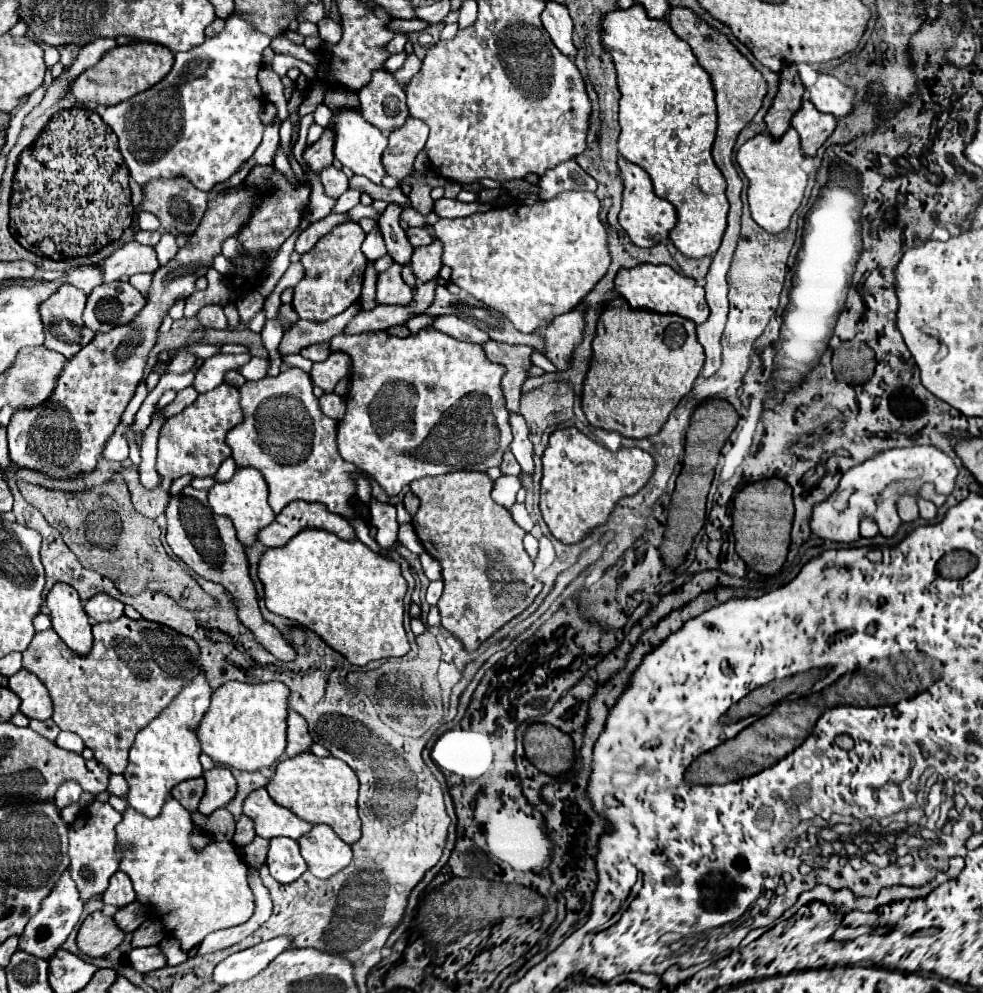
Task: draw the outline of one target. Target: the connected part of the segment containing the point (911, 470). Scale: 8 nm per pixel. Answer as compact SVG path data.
M910 446L910 448L886 450L880 456L848 470L842 476L834 496L814 508L810 522L812 532L824 540L850 544L860 538L858 522L854 522L854 518L870 514L878 522L880 534L884 538L894 538L898 526L902 524L902 520L896 514L896 504L894 504L896 498L902 494L916 494L916 488L926 482L932 482L940 494L952 494L958 472L960 470L956 462L934 446Z

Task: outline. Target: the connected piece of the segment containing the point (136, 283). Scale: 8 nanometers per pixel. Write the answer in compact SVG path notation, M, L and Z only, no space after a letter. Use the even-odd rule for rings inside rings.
M134 274L132 278L130 278L130 284L138 290L138 292L142 292L144 296L148 294L148 284L152 282L152 274Z

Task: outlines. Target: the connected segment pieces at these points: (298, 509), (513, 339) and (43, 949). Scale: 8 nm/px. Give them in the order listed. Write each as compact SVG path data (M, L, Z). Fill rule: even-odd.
M302 500L288 504L288 508L284 508L284 512L280 512L280 516L260 532L258 540L268 548L278 548L286 546L288 540L306 528L328 530L342 540L356 540L356 532L348 520L328 512L324 504L308 504Z
M440 286L436 290L436 300L432 302L432 308L428 308L428 314L456 314L458 318L462 318L466 322L472 322L472 324L476 324L476 328L488 332L488 336L496 342L526 344L540 354L546 352L542 336L518 332L508 318L504 320L502 314L498 314L496 310L490 310L488 306L480 304L480 300L476 300L468 292L462 292L462 294L454 296L444 286Z
M64 872L60 882L56 884L56 888L52 890L52 894L44 900L40 912L36 912L36 916L32 916L32 920L26 924L26 930L22 934L18 948L26 950L38 958L50 960L56 954L56 950L62 948L62 944L66 942L66 938L74 930L74 926L78 924L80 914L82 914L80 894L76 892L76 884L72 884L72 878L68 876L68 872Z

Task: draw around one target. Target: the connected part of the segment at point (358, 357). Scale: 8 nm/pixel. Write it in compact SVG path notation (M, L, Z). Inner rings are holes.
M432 326L408 338L392 336L386 330L356 336L338 334L332 338L330 346L332 350L344 350L352 360L352 386L346 394L346 414L338 424L338 452L346 462L356 464L374 478L388 496L400 494L404 486L424 476L440 476L458 470L486 472L492 466L500 466L512 442L510 414L500 386L506 368L490 362L482 346L460 342ZM380 390L386 390L382 398L378 398Z

